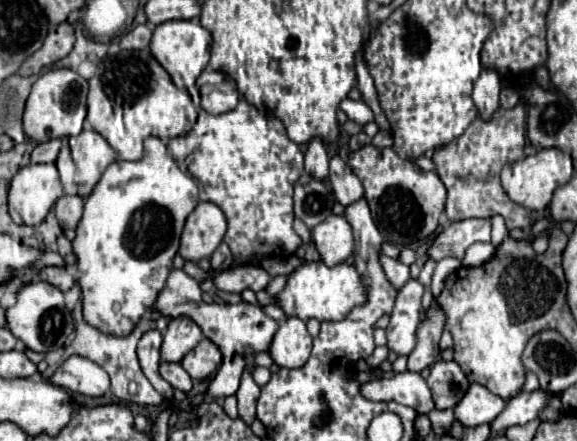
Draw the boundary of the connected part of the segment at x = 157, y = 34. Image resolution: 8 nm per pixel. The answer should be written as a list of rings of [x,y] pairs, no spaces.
[[[199,17],[191,20],[169,20],[155,28],[151,38],[151,54],[153,58],[169,72],[171,80],[179,88],[193,88],[197,76],[205,70],[209,62],[211,48],[211,32],[201,26]]]

